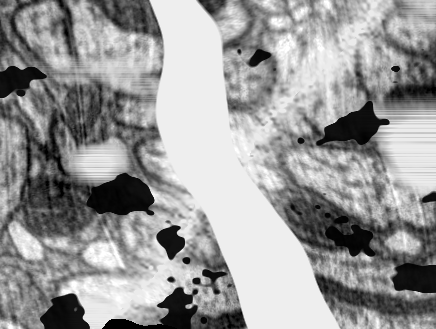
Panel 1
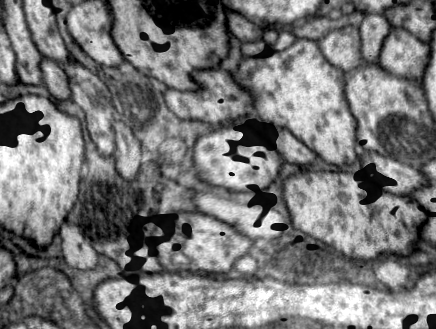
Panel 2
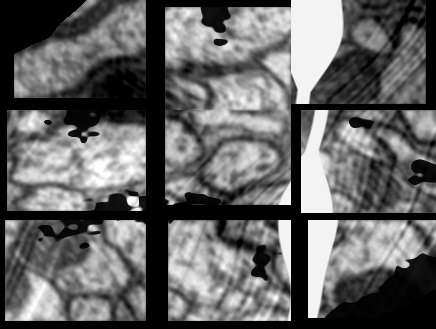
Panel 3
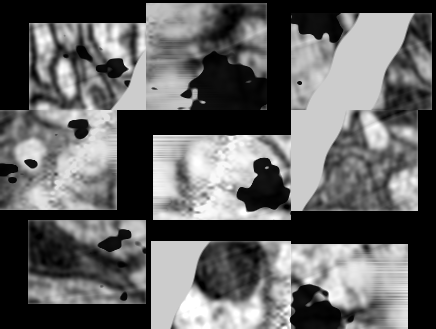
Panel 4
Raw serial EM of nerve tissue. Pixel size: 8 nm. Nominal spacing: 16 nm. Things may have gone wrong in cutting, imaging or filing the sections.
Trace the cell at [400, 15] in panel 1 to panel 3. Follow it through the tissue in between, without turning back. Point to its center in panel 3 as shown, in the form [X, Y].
[92, 313]

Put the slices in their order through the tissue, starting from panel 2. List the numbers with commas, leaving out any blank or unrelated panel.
2, 3, 4, 1

